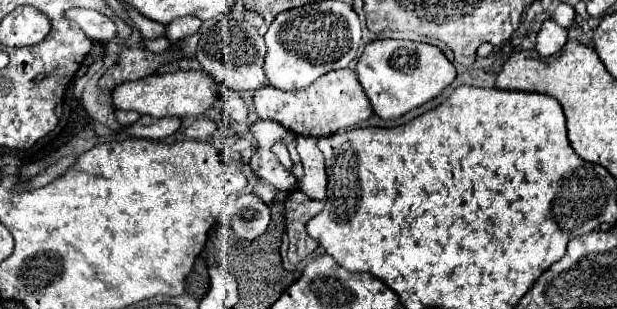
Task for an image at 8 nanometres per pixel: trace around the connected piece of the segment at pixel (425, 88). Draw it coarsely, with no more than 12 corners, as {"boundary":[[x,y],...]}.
{"boundary":[[366,45],[356,75],[380,119],[438,97],[456,69],[434,45]]}

